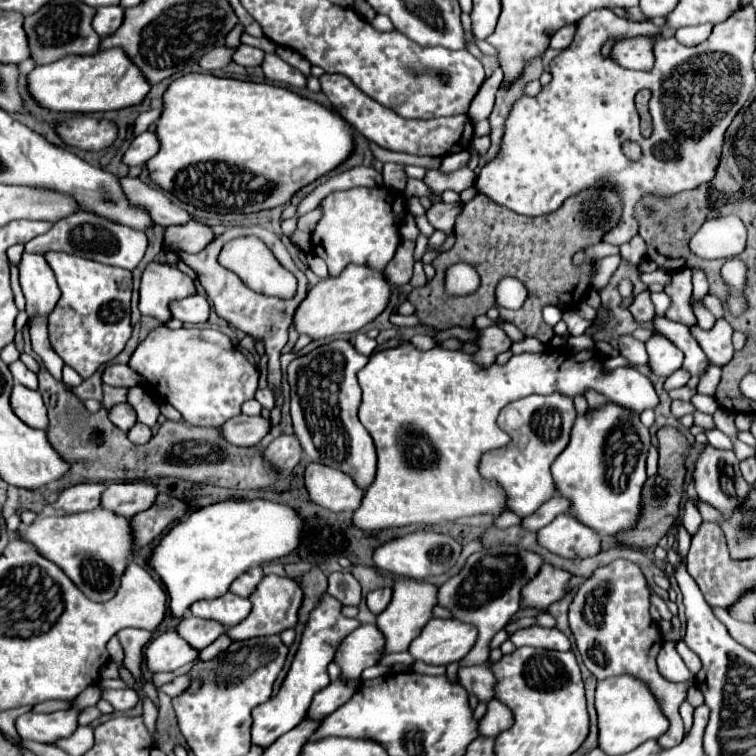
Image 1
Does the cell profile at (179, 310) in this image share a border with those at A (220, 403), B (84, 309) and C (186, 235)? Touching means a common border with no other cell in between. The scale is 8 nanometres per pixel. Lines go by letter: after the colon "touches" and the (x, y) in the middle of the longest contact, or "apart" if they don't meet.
A: touches (193, 324)
B: apart
C: apart

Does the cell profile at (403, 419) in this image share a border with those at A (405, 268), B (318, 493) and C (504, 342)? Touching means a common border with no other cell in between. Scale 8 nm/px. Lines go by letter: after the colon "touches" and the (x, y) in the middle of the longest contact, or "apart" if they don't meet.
A: apart
B: touches (360, 502)
C: touches (480, 364)

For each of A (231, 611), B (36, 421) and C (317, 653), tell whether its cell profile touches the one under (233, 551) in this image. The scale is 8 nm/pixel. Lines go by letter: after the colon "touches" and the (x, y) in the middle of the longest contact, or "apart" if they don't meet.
A: touches (205, 600)
B: apart
C: apart

